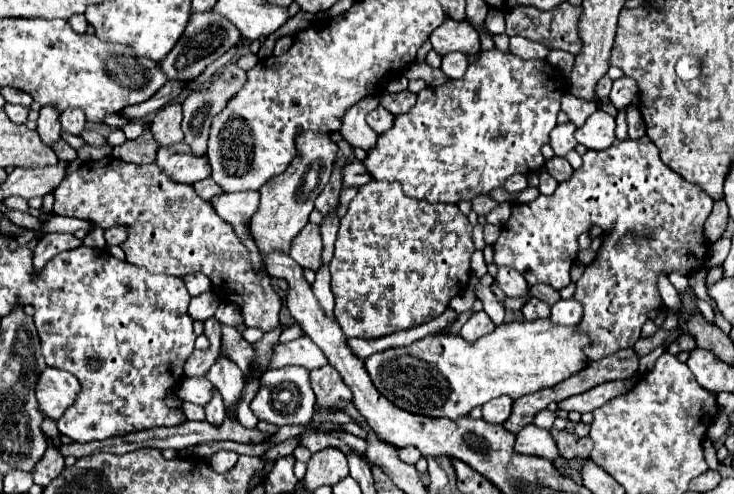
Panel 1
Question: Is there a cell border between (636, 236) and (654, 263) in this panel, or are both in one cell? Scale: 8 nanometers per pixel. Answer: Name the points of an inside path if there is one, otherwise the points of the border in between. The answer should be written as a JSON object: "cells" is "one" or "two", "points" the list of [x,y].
{"cells":"one","points":[[646,249]]}

